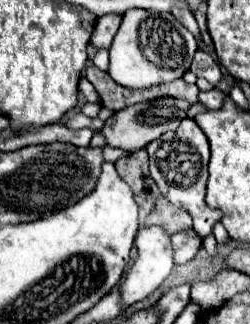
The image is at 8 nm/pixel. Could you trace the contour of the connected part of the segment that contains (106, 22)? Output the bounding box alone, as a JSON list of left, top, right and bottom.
[90,16,122,50]

